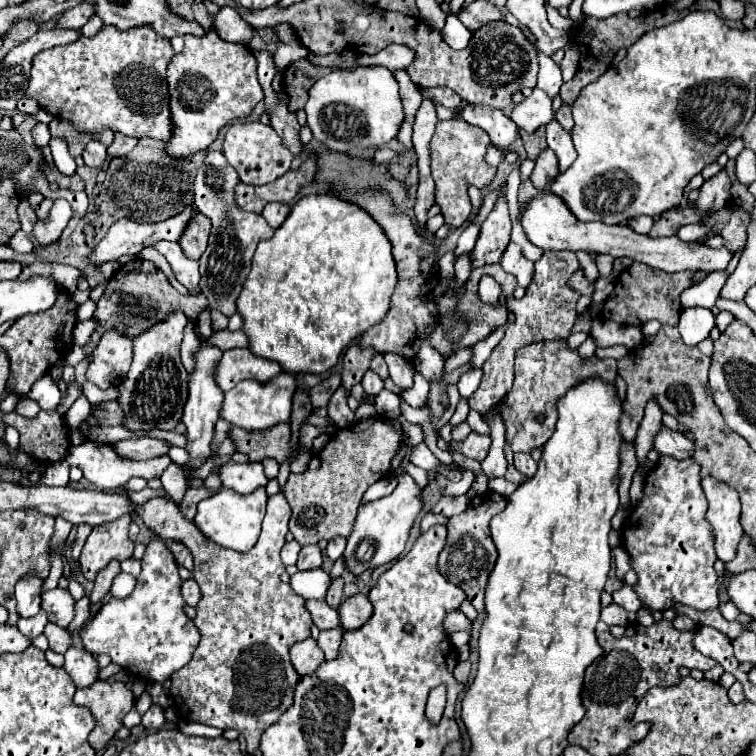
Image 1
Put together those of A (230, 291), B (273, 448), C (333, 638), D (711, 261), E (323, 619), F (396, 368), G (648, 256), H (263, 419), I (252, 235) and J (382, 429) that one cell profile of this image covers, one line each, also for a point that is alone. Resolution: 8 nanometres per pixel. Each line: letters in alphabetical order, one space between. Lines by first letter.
A I
B
C
D G
E
F
H
J

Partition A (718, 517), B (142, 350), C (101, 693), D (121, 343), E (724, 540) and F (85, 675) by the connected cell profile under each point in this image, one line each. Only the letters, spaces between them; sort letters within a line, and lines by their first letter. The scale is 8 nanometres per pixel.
A E
B
C
D
F

